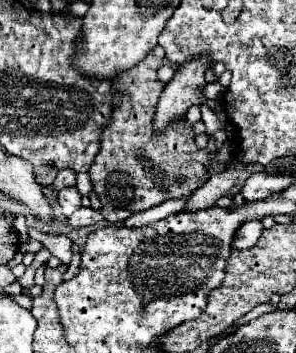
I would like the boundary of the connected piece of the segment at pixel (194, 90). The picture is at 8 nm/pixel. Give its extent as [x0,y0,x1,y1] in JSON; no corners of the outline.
[155,52,221,130]

